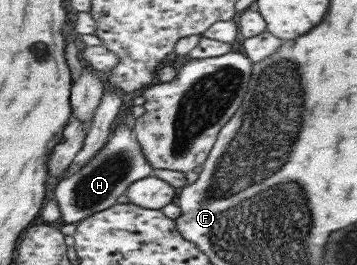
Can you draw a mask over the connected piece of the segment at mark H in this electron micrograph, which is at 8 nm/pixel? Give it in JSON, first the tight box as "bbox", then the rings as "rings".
{"bbox":[53,120,154,225],"rings":[[[124,120],[116,127],[110,142],[100,154],[80,168],[79,172],[74,172],[57,184],[53,200],[58,204],[63,222],[76,225],[93,214],[118,205],[118,198],[126,196],[132,184],[153,176],[153,173],[154,167],[144,155],[133,127]]]}

